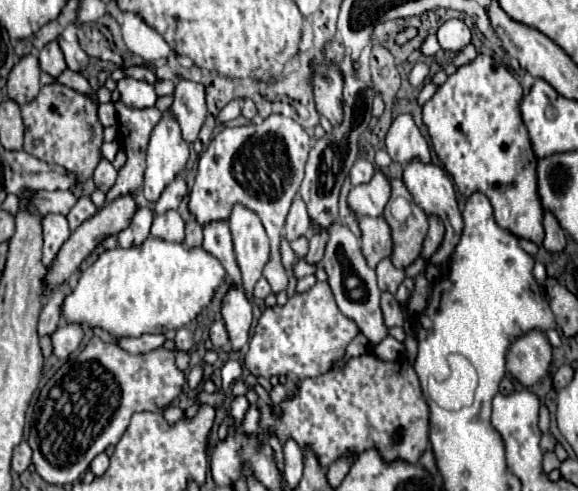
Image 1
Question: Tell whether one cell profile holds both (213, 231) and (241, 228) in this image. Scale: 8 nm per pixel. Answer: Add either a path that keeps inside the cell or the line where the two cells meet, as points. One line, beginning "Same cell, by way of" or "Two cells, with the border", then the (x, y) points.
Two cells, with the border (227, 221), (230, 225), (234, 245), (234, 252), (236, 253), (236, 260), (239, 269), (241, 270), (240, 286)

